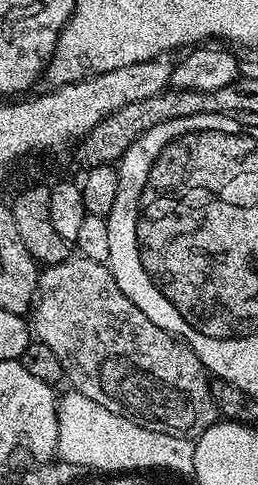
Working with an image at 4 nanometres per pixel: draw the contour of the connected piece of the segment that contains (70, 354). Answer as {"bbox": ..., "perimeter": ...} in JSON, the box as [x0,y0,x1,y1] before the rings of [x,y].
{"bbox":[32,256,220,440],"perimeter":[[[71,256],[60,264],[45,267],[38,276],[38,297],[32,311],[32,330],[37,341],[48,344],[48,348],[52,348],[52,352],[56,352],[56,357],[59,358],[62,365],[65,381],[67,383],[70,381],[74,385],[71,387],[77,393],[88,396],[88,400],[100,404],[100,408],[108,408],[108,412],[112,412],[116,416],[124,416],[152,432],[164,432],[168,436],[191,440],[196,440],[209,426],[213,426],[215,422],[219,421],[220,415],[210,387],[212,378],[204,363],[182,339],[176,338],[164,328],[152,324],[152,320],[148,320],[148,316],[144,316],[144,312],[140,312],[140,308],[136,308],[136,304],[132,304],[132,300],[128,300],[128,296],[124,296],[124,292],[120,292],[120,284],[116,284],[114,274],[105,262],[93,262],[81,256]]]}

